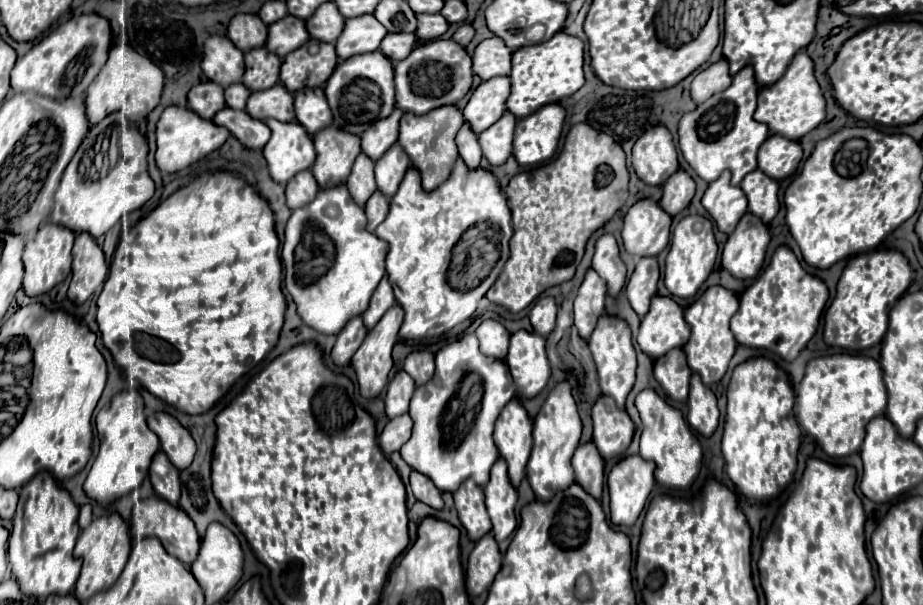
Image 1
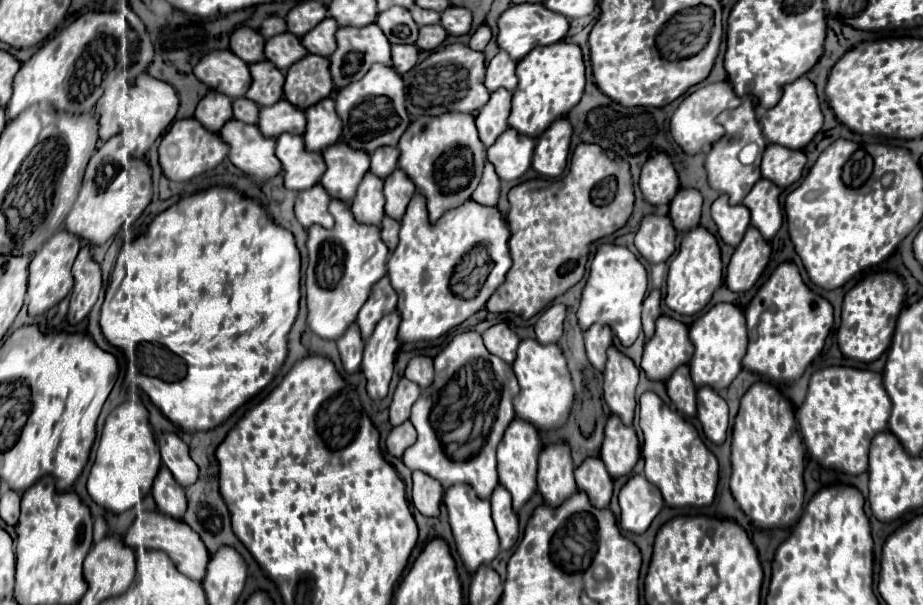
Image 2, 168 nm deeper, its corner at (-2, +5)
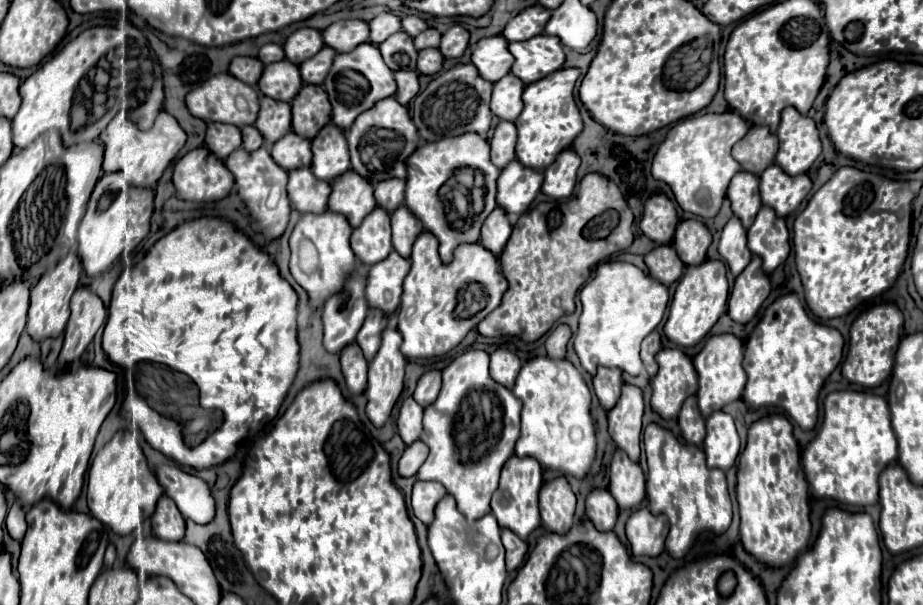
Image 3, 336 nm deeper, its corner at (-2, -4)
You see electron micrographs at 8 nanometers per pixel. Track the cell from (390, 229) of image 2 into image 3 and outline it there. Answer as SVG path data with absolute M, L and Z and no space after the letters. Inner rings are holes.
M390 251L386 259L370 265L368 283L366 283L366 299L372 307L382 311L394 311L400 307L402 281L408 275L410 261L396 251Z

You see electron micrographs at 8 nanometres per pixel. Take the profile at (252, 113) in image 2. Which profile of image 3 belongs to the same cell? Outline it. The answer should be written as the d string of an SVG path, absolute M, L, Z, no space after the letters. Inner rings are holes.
M244 125L242 127L242 147L244 149L252 151L252 149L262 147L262 143L264 143L264 137L262 137L262 133L254 125Z

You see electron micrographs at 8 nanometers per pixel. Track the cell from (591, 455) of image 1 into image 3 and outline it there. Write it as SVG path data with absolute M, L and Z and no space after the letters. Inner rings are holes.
M592 489L586 497L586 517L600 531L610 531L618 517L618 505L608 489Z

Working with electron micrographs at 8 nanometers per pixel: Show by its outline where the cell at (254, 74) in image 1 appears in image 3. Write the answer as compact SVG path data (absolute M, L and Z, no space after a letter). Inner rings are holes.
M260 95L260 111L254 125L268 143L276 141L276 137L282 137L286 131L290 131L290 119L290 103Z

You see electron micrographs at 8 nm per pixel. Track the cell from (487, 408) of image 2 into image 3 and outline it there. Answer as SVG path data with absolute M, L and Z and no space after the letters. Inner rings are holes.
M468 349L458 355L448 367L444 367L440 395L424 409L422 425L424 429L420 439L428 445L430 453L418 469L418 479L442 483L446 491L454 495L460 513L464 513L468 521L490 513L490 499L498 487L500 469L508 461L508 457L514 455L514 445L520 435L520 401L516 401L514 393L508 387L490 377L490 359L486 351Z

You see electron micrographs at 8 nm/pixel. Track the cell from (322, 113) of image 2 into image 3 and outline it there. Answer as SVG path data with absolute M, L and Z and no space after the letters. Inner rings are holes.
M328 123L312 139L312 171L322 181L332 181L350 169L346 137L340 127Z

